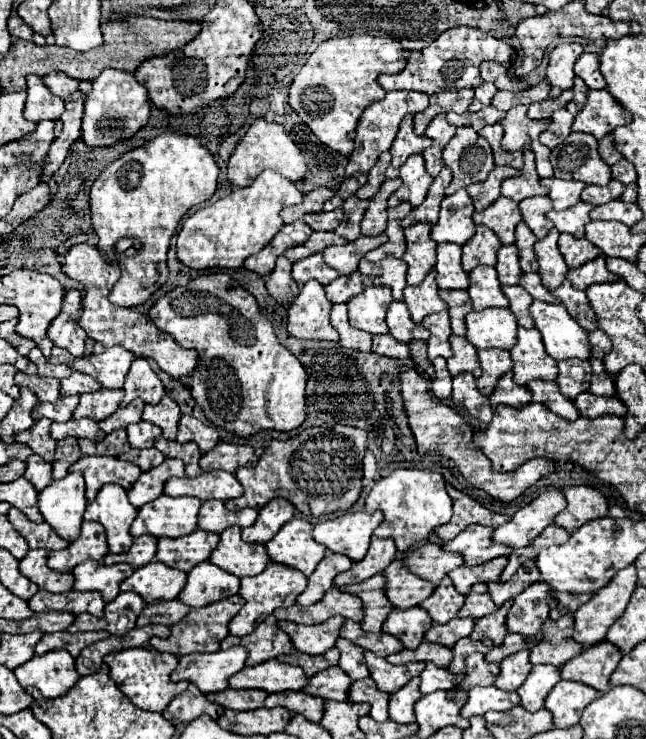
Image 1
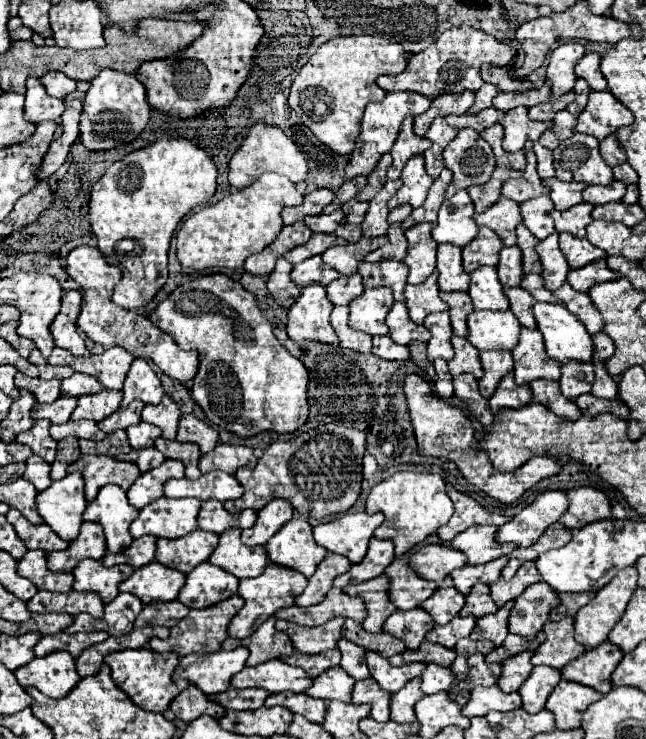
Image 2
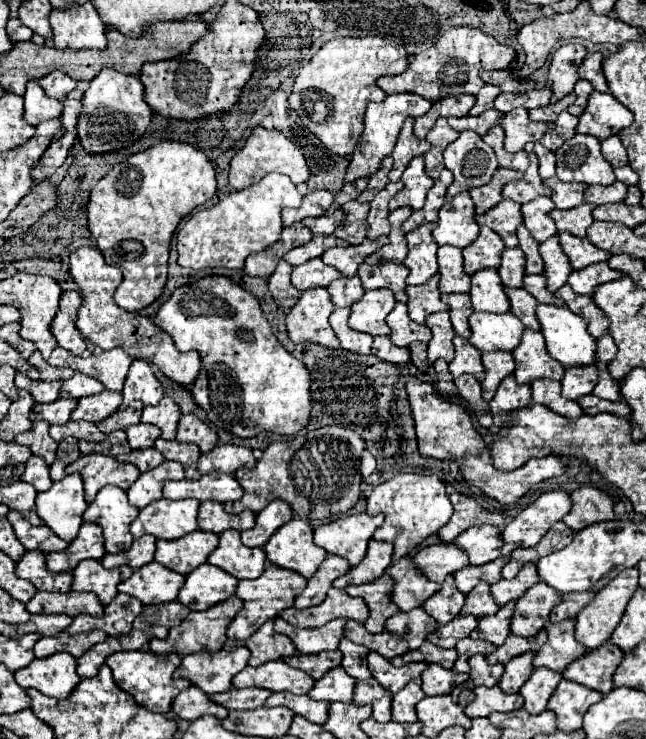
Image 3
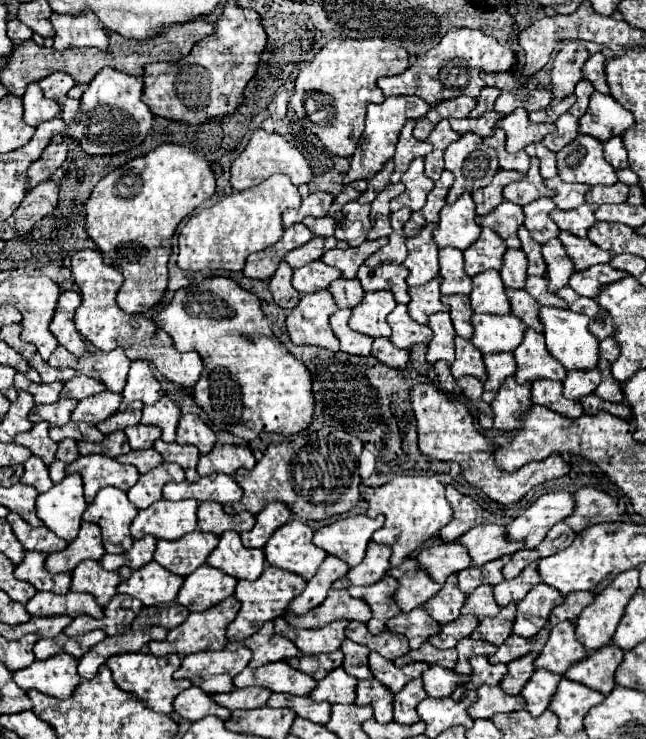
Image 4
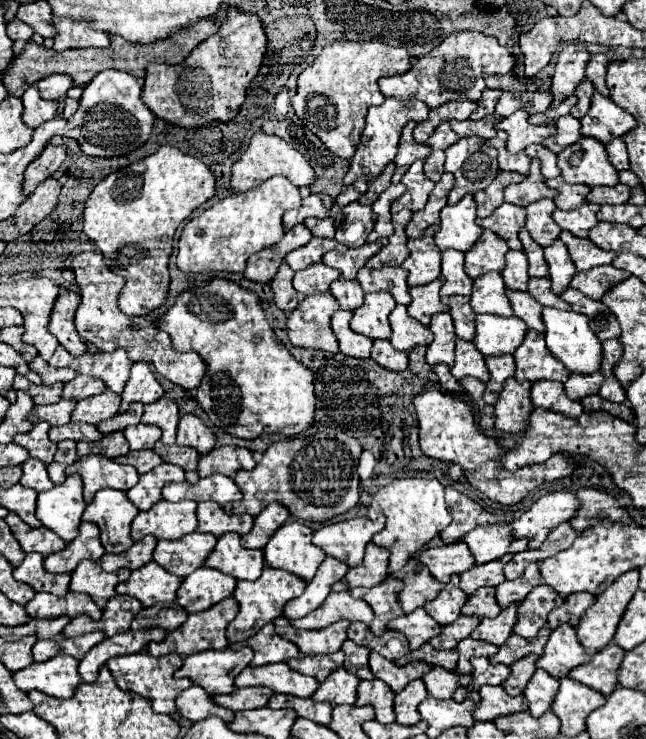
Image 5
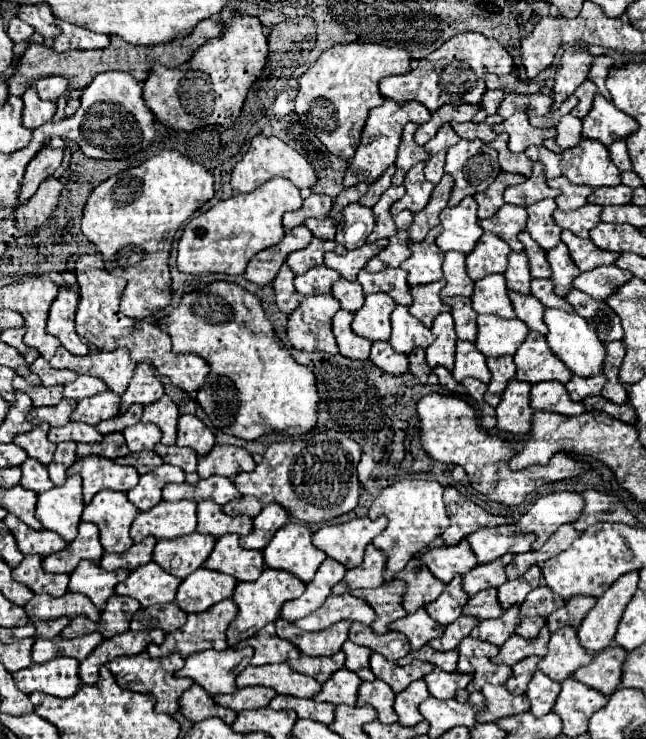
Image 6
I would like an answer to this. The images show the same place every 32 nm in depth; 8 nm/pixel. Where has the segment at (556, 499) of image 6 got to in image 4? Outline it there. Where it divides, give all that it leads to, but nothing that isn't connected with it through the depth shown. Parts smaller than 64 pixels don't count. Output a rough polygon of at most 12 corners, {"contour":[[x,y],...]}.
{"contour":[[570,492],[540,496],[508,526],[508,540],[536,548],[574,512]]}

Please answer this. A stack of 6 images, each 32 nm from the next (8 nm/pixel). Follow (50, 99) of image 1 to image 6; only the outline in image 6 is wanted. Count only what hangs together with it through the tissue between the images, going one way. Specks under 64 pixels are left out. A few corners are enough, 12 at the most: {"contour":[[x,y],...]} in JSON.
{"contour":[[34,86],[24,96],[22,124],[30,130],[56,114],[56,102],[38,98]]}

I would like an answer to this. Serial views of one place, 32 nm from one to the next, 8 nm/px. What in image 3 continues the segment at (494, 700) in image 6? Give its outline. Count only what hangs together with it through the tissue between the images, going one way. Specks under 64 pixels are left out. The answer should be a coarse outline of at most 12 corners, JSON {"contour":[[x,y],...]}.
{"contour":[[478,686],[466,706],[470,718],[512,712],[524,706],[520,694],[500,686]]}

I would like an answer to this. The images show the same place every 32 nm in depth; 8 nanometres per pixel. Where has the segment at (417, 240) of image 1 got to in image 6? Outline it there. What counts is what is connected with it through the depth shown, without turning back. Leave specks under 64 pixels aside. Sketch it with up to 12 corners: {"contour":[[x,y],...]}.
{"contour":[[440,226],[424,242],[410,244],[412,256],[400,264],[410,286],[436,282],[444,254],[434,242]]}

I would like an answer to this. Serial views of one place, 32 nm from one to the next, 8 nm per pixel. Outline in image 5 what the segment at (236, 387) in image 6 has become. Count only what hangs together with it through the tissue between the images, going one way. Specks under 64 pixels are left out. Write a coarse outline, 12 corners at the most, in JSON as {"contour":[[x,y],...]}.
{"contour":[[216,278],[158,326],[208,364],[196,402],[252,440],[314,424],[314,376]]}

